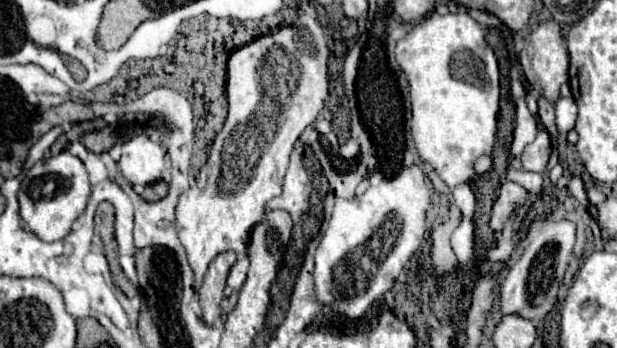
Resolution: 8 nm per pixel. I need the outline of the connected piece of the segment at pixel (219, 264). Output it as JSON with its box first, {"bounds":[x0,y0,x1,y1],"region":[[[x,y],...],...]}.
{"bounds":[199,252,235,324],"region":[[[221,252],[211,264],[205,274],[203,286],[199,290],[199,304],[203,310],[203,320],[207,324],[215,322],[221,316],[221,300],[225,290],[225,280],[229,274],[229,268],[235,264],[235,252]]]}

